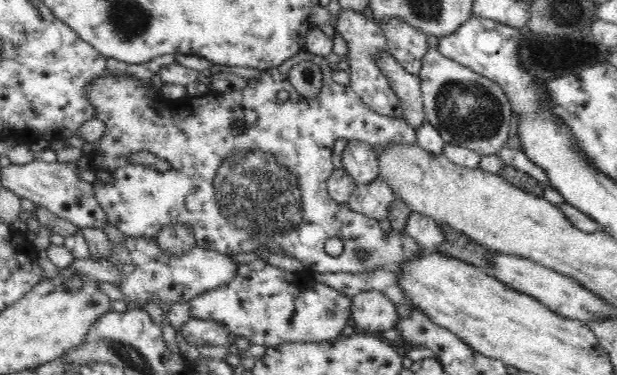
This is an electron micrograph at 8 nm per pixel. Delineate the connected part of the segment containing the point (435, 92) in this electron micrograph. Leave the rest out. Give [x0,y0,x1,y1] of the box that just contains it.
[418,49,514,155]

